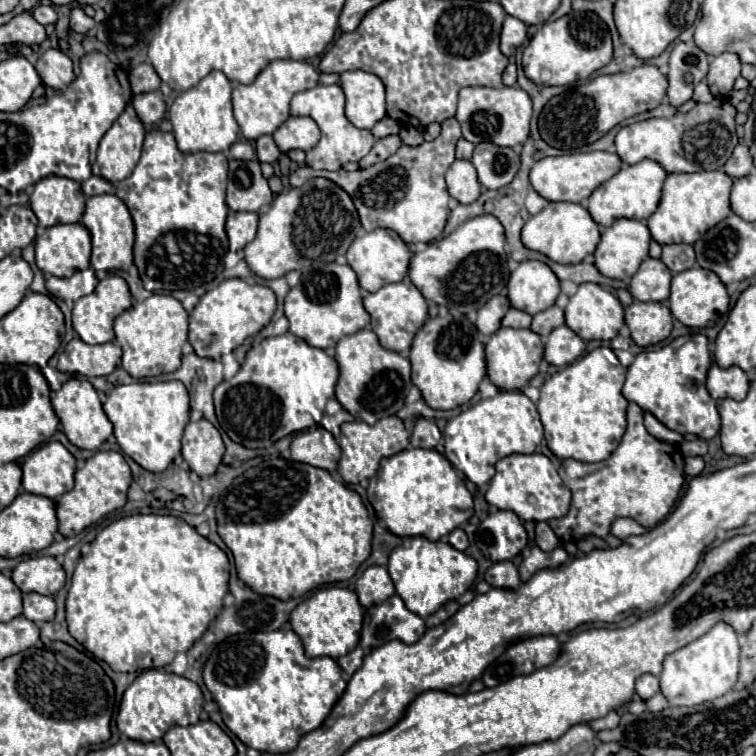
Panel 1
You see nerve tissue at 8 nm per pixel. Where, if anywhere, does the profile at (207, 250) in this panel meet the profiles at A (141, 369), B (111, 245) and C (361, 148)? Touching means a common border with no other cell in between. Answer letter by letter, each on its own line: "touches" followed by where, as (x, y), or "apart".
A: touches (161, 292)
B: touches (132, 221)
C: apart

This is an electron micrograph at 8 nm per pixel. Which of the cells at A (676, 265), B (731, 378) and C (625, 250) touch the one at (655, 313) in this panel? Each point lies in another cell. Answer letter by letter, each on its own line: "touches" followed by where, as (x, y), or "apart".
A: apart
B: apart
C: apart

